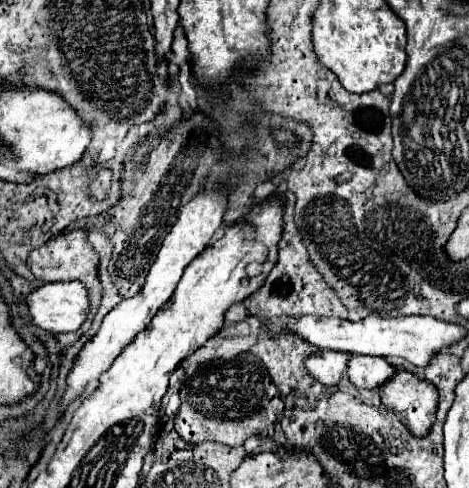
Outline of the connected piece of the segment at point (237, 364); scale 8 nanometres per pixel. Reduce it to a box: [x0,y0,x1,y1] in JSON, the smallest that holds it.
[174,353,282,445]

